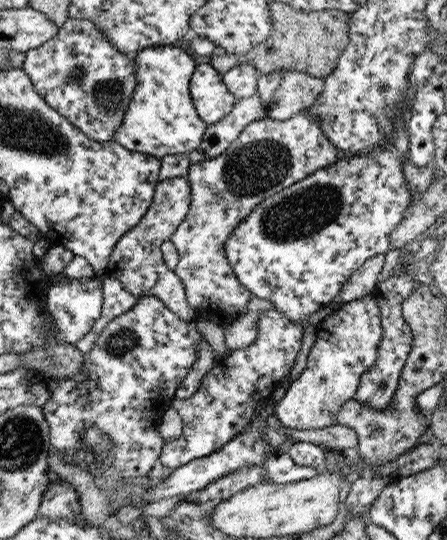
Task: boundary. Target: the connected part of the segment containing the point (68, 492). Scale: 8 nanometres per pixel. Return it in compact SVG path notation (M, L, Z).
M51 480L45 491L37 517L51 517L51 519L59 517L59 519L71 519L75 523L79 523L84 518L79 490L71 486L67 480L60 482Z

